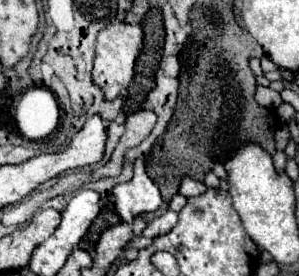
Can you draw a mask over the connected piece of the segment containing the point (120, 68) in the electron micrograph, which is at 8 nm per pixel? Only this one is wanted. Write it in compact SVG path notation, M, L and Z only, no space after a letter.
M122 19L112 21L108 27L104 27L98 33L98 53L94 59L94 83L102 87L104 97L108 101L114 101L116 97L128 96L128 85L132 83L134 77L134 63L142 51L142 39L144 39L144 31L140 25L128 25Z

